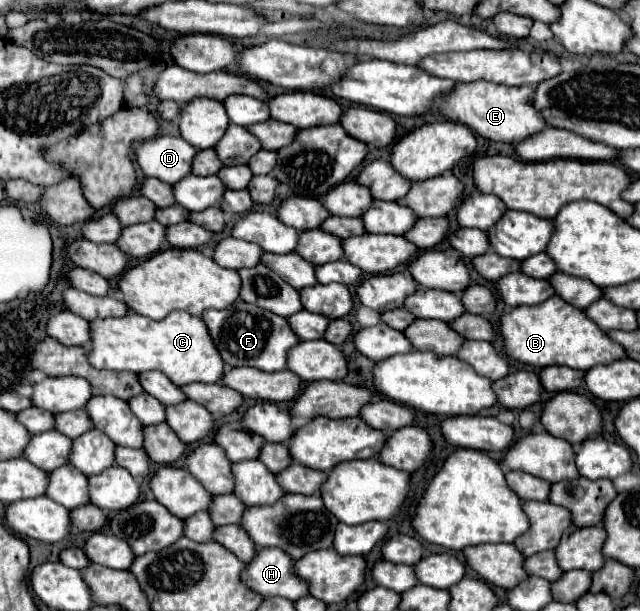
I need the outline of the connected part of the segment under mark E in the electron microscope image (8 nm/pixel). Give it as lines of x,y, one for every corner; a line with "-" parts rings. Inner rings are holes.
484,80
470,82
470,84
460,82
460,86
456,86
456,94
452,94
452,98
448,98
444,106
440,106
440,112
452,122
466,124
482,138
496,140
496,142
520,142
526,136
532,136
546,126
542,116
534,110
532,98
534,98
532,86
510,88

